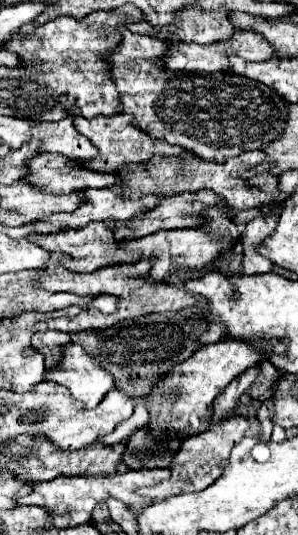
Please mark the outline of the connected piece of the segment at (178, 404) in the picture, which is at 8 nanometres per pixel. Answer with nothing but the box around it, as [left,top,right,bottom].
[146,338,262,436]

